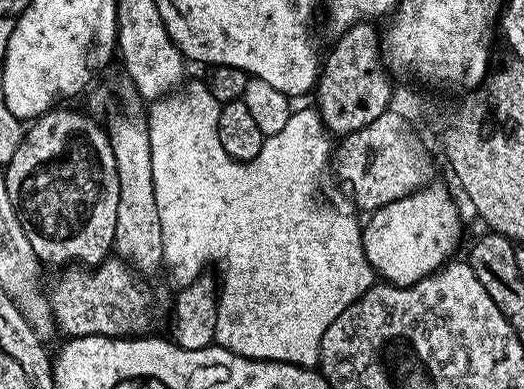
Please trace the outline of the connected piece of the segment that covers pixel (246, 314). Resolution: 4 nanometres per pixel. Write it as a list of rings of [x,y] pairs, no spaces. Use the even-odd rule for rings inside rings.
[[[203,82],[190,83],[183,89],[177,89],[172,94],[155,100],[146,111],[154,165],[154,198],[158,200],[158,221],[162,221],[163,266],[166,271],[168,267],[173,281],[180,283],[176,285],[187,285],[200,278],[211,263],[220,270],[216,300],[215,342],[226,351],[232,351],[235,355],[241,355],[247,359],[264,359],[273,365],[293,363],[299,367],[315,368],[320,361],[320,342],[326,329],[330,329],[334,317],[338,317],[338,313],[342,313],[353,301],[362,297],[362,293],[366,293],[374,286],[374,272],[364,252],[364,233],[361,224],[356,224],[354,216],[347,215],[344,211],[335,211],[330,204],[324,203],[324,195],[320,192],[320,186],[324,183],[324,174],[330,171],[330,164],[334,159],[333,136],[325,129],[320,112],[315,106],[308,105],[301,111],[300,108],[293,110],[290,121],[286,121],[285,127],[280,132],[265,138],[258,157],[239,163],[228,156],[226,149],[222,149],[222,141],[218,141],[218,117],[221,103],[208,92]]]

